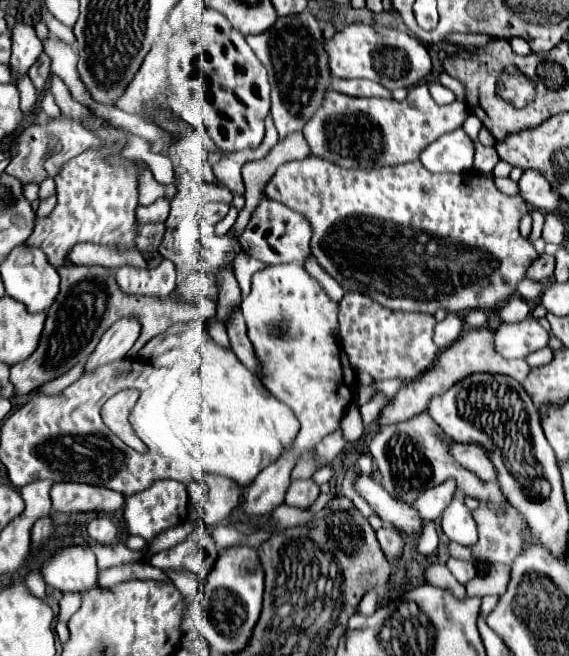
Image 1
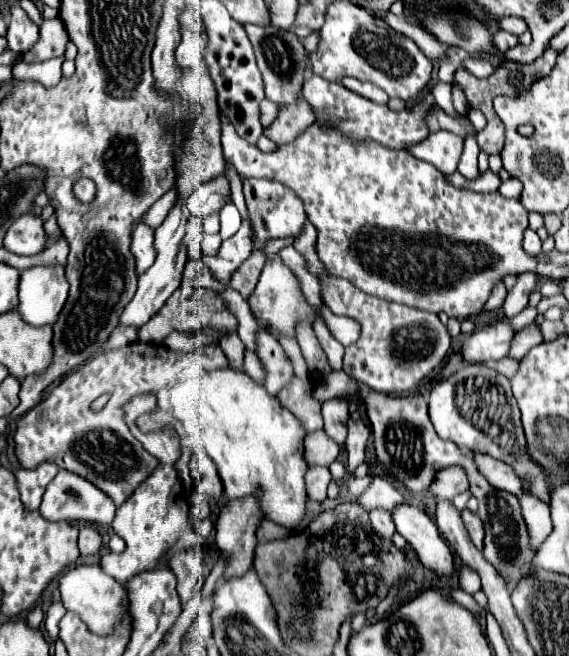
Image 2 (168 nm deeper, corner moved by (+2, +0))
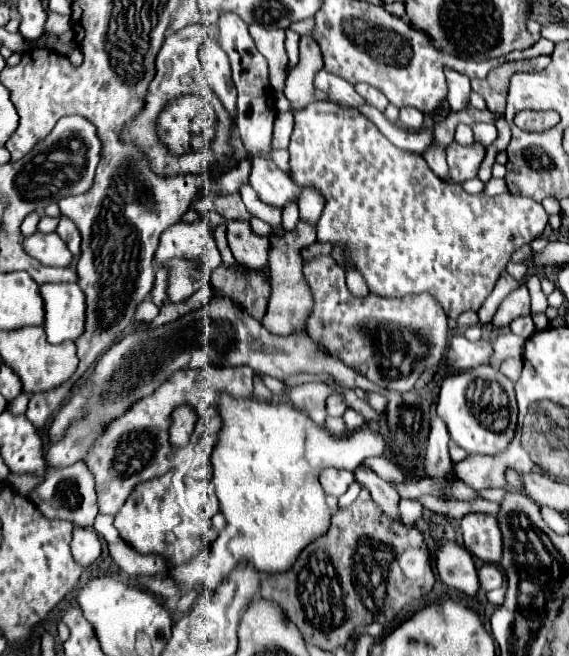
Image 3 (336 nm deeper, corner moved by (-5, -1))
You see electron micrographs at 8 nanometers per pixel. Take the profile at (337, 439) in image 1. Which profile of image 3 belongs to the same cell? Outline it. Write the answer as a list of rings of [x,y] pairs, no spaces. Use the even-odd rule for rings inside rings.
[[[347,407],[343,419],[345,419],[347,431],[355,431],[355,429],[359,429],[359,427],[365,423],[365,417],[363,417],[359,411],[355,411],[353,407]]]

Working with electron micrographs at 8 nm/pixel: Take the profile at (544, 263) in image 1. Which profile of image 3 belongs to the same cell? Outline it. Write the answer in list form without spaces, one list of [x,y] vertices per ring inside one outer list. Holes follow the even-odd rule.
[[[521,283],[521,287],[517,287],[513,293],[509,293],[503,299],[503,303],[499,305],[499,309],[497,309],[497,313],[495,313],[491,323],[495,327],[507,327],[513,319],[529,315],[529,313],[531,313],[531,309],[529,309],[529,291]]]

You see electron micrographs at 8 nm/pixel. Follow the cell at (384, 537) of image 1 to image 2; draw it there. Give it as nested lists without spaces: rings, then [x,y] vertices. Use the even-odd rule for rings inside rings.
[[[372,510],[370,512],[370,520],[372,520],[372,526],[374,526],[374,530],[382,536],[382,538],[386,538],[386,540],[390,540],[392,536],[394,536],[394,524],[392,524],[392,518],[390,518],[390,512],[386,512],[386,510]]]

